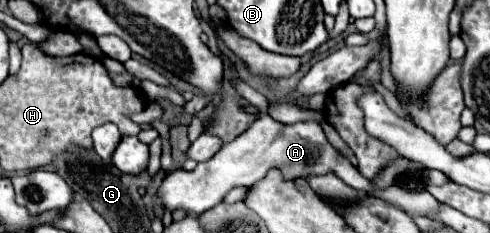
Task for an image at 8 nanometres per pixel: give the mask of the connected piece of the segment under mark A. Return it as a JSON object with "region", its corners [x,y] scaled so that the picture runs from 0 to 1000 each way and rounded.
{"region":[[[543,485],[531,494],[527,519],[518,519],[490,588],[482,588],[473,614],[461,614],[429,691],[404,700],[396,734],[351,734],[327,803],[327,863],[335,888],[343,888],[347,906],[355,906],[359,888],[371,888],[376,906],[392,914],[392,923],[408,923],[420,897],[441,888],[453,845],[490,794],[518,794],[522,777],[531,777],[551,725],[571,725],[576,760],[584,777],[592,768],[629,768],[629,760],[645,760],[645,751],[665,751],[665,742],[682,742],[686,760],[694,760],[706,794],[714,794],[727,820],[776,845],[800,880],[812,880],[816,897],[824,897],[837,923],[873,923],[873,914],[890,914],[898,871],[873,828],[873,820],[824,820],[816,803],[792,803],[792,811],[771,811],[763,803],[751,768],[743,768],[731,725],[722,725],[722,708],[694,665],[661,588],[661,562],[653,545],[653,528],[645,519],[612,519],[600,536],[576,536],[567,519],[559,519],[555,502],[547,502]]]}

